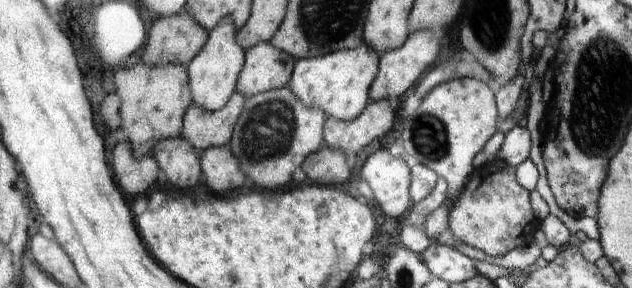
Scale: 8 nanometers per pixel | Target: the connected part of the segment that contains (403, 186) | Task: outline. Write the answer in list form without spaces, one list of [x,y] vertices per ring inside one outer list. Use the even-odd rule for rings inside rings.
[[[386,150],[371,154],[362,167],[361,178],[370,185],[373,200],[376,199],[387,216],[396,220],[412,206],[410,168],[401,157]]]

